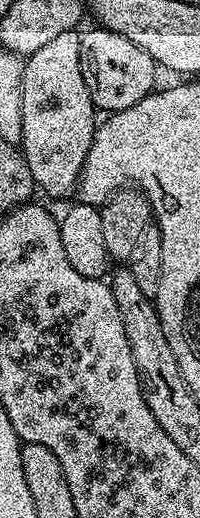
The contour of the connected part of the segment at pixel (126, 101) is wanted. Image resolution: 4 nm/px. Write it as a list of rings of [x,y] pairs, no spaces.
[[[92,29],[81,34],[79,64],[83,68],[83,84],[87,84],[87,92],[91,92],[94,107],[101,112],[112,112],[139,104],[139,100],[153,93],[158,85],[157,63],[143,52],[143,48],[139,48],[139,44],[127,40],[127,36],[119,36],[119,32],[110,30]]]

